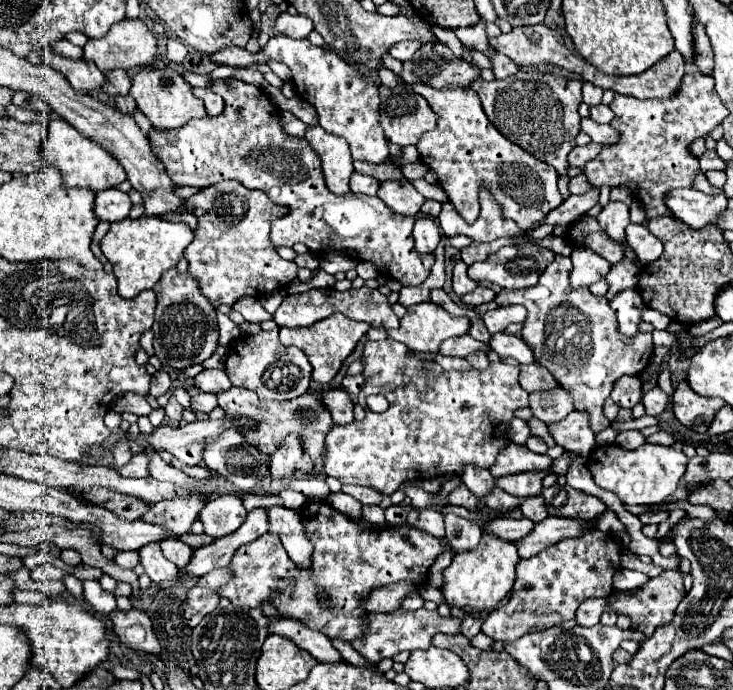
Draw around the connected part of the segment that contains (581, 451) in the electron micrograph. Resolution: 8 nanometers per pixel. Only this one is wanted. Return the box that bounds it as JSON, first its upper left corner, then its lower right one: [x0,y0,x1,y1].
[547,412,595,456]

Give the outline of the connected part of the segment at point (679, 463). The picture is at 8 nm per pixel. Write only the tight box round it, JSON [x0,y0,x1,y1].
[587,442,687,504]

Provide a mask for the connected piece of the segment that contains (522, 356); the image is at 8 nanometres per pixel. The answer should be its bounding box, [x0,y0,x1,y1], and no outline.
[491,334,535,364]

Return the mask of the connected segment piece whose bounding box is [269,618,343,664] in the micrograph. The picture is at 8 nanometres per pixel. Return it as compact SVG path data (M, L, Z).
M285 618L285 620L279 620L279 622L271 622L269 632L271 634L281 634L281 636L293 640L299 648L307 650L313 658L317 658L317 662L329 662L329 664L343 662L341 654L331 644L331 638L327 638L325 634L305 626L299 620Z

